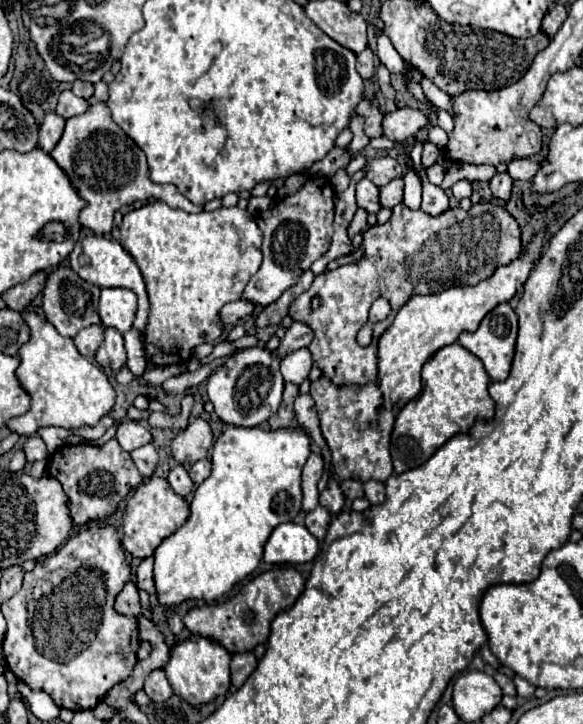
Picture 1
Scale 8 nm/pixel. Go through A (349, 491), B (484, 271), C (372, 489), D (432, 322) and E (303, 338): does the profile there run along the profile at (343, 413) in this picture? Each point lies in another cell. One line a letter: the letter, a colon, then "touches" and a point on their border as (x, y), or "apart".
A: touches (352, 478)
B: touches (346, 385)
C: touches (373, 479)
D: touches (381, 392)
E: apart

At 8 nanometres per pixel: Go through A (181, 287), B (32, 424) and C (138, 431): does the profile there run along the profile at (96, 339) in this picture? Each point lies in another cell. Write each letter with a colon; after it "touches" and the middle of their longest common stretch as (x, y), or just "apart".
A: apart
B: touches (79, 351)
C: apart

